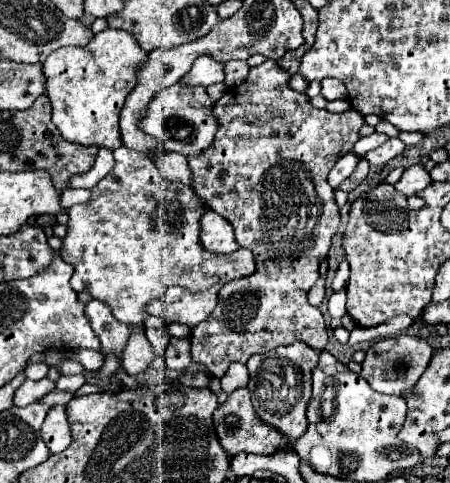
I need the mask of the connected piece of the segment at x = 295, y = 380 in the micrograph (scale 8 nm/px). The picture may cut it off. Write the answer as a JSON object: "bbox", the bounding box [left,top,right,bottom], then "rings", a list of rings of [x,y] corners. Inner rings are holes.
{"bbox":[246,346,318,446],"rings":[[[278,346],[270,350],[270,354],[256,354],[246,362],[250,372],[248,390],[252,394],[254,410],[270,426],[278,426],[288,438],[288,446],[292,446],[298,434],[304,434],[306,422],[306,406],[310,402],[312,386],[310,386],[310,370],[318,362],[318,352],[310,350],[310,346]]]}

